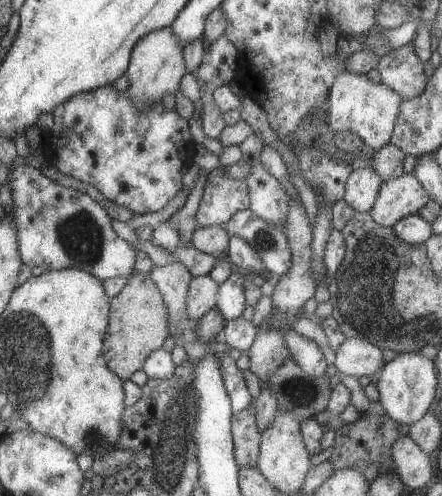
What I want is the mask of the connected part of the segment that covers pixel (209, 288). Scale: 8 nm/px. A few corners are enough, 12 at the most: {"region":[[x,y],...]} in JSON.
{"region":[[209,275],[192,277],[187,317],[197,320],[216,307],[218,284]]}

